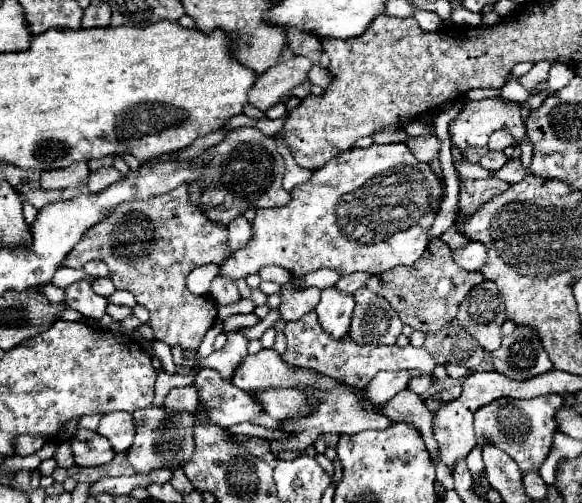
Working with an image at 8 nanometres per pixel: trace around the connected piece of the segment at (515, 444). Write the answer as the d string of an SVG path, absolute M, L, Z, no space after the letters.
M545 395L529 401L505 397L497 399L497 403L489 403L489 407L481 407L481 411L477 411L475 415L475 435L479 447L483 449L485 443L491 443L503 451L509 451L509 457L519 465L521 473L539 471L549 453L553 433L557 431L555 413L561 405L563 405L561 395Z

